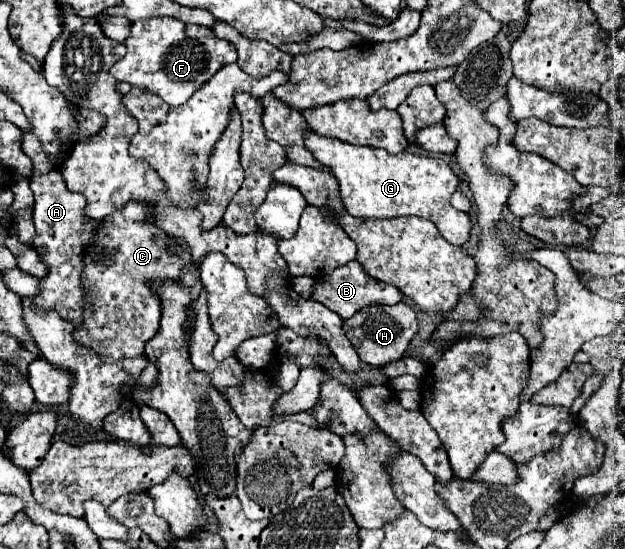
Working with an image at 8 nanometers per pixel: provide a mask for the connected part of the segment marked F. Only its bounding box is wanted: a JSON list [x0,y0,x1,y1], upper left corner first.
[111,17,237,105]

